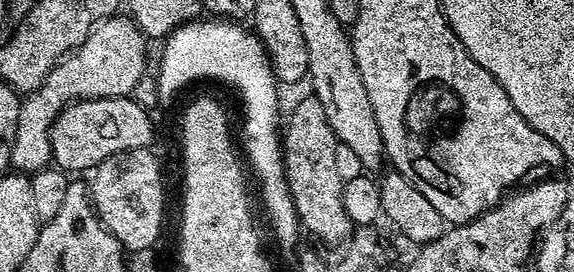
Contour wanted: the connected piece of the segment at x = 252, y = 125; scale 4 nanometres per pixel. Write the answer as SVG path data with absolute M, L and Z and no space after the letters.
M202 23L184 24L165 37L166 49L162 52L162 65L156 69L160 105L163 109L172 107L178 96L178 88L192 83L193 80L219 80L238 91L238 96L242 99L240 148L244 153L245 163L252 176L254 171L254 176L258 179L258 188L262 191L263 202L266 203L266 216L270 219L270 228L274 231L283 254L290 256L295 251L294 256L299 251L300 225L286 181L286 167L282 161L280 120L278 124L280 88L276 83L274 67L270 65L270 56L253 31L246 29L245 32L241 23Z

